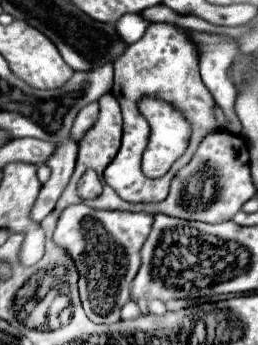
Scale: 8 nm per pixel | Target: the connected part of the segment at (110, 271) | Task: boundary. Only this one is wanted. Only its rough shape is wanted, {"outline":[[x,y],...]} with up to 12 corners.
{"outline":[[68,206],[54,230],[96,324],[120,320],[154,214]]}

